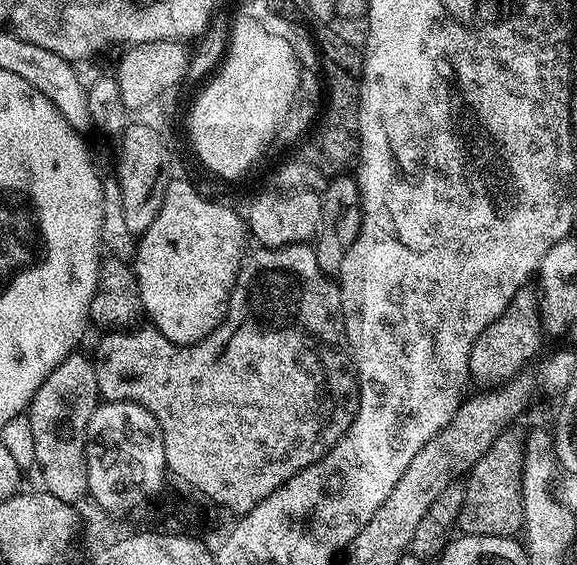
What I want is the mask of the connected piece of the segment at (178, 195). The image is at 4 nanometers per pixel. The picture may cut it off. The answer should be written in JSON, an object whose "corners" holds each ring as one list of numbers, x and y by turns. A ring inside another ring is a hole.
{"corners":[[178,176,171,177,164,192,164,204,156,220,137,239,132,269,138,280,138,295,142,301,145,317,168,340,177,346,193,346,204,340,222,322,230,293,242,263,248,253,248,223,241,213,237,214,222,202,205,198,190,182]]}

